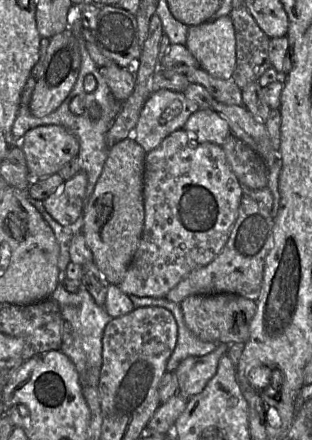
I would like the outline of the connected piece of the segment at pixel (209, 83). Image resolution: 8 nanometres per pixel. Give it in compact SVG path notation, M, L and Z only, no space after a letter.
M200 67L189 70L185 75L190 83L203 86L217 102L227 105L243 105L242 89L232 79L213 77Z

